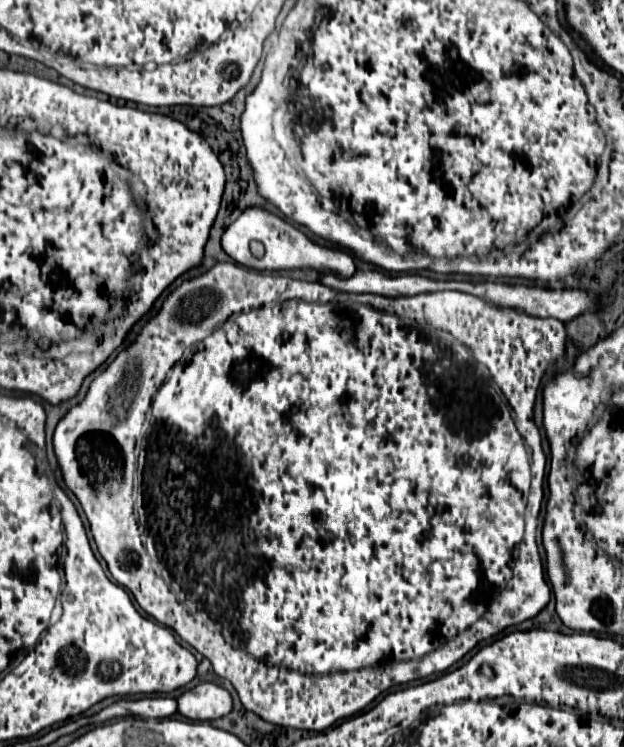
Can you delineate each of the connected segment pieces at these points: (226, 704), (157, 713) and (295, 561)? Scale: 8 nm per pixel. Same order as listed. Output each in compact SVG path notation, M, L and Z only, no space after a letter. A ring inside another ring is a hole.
M208 681L206 683L198 683L190 691L184 691L176 701L178 701L178 713L188 717L188 719L194 719L194 721L212 721L212 719L224 717L232 709L230 693L224 687L220 687L216 683L208 683Z
M140 697L140 699L118 699L94 715L94 723L108 721L112 717L154 717L164 719L176 713L176 701L172 697Z
M216 263L206 273L182 281L180 287L168 293L160 311L142 325L134 343L118 353L118 357L90 383L82 403L60 419L54 431L54 449L64 481L78 497L88 517L100 555L108 563L112 577L132 591L138 605L202 653L212 663L216 675L234 685L248 711L280 727L324 731L338 719L362 711L390 687L446 671L476 647L478 641L490 639L510 625L536 617L548 605L550 587L544 577L536 543L544 497L546 456L542 451L540 431L534 423L534 403L542 377L564 357L566 343L568 333L562 321L528 317L524 311L496 307L470 293L434 291L412 297L342 293L318 281L310 283L284 275L264 275L238 263ZM482 381L494 383L498 393L506 395L506 399L476 385ZM118 441L124 441L124 483L122 489L118 489L118 485L108 489L108 471L102 471L102 465L104 459L108 459L108 445L118 445ZM510 575L514 577L514 589L510 589L508 583ZM524 583L528 583L526 609L520 611L518 601L522 599ZM502 587L510 591L508 609L492 611L492 603Z

